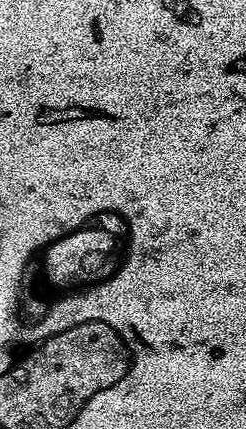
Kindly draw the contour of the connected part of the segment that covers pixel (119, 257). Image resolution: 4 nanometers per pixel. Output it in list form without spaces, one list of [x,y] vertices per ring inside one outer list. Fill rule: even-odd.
[[[95,208],[95,212],[83,216],[75,228],[67,228],[67,232],[59,232],[59,236],[37,246],[33,257],[36,276],[32,280],[30,277],[29,284],[39,288],[38,311],[50,314],[63,300],[87,296],[87,292],[111,284],[111,280],[127,268],[127,260],[131,260],[134,252],[135,228],[131,228],[127,212],[119,212],[119,208]]]

